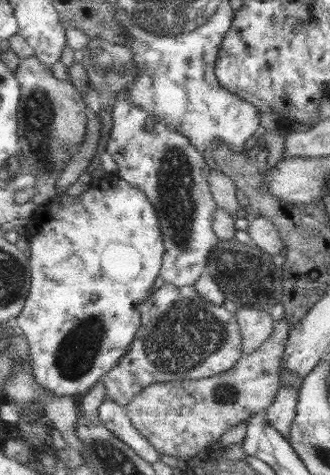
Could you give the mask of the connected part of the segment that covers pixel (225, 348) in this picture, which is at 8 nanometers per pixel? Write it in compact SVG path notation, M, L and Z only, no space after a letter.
M164 283L160 288L155 288L151 296L138 305L138 311L141 326L137 330L129 352L122 357L115 368L105 372L104 376L99 378L99 381L105 385L105 399L113 399L121 405L127 405L133 396L150 384L185 379L199 380L215 376L235 366L243 356L242 337L236 315L225 309L223 305L215 305L205 300L194 286L178 287L171 283Z

